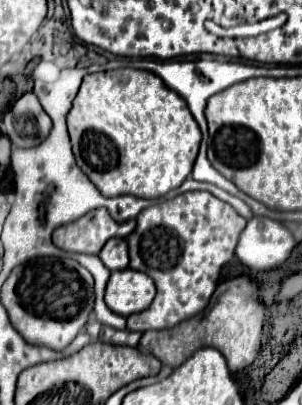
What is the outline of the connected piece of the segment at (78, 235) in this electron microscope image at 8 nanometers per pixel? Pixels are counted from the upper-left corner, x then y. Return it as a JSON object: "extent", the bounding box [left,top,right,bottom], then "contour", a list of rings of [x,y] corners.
{"extent":[53,209,127,253],"contour":[[[93,209],[81,219],[53,231],[55,245],[69,253],[99,253],[107,239],[123,237],[127,225],[115,223],[107,209]]]}

